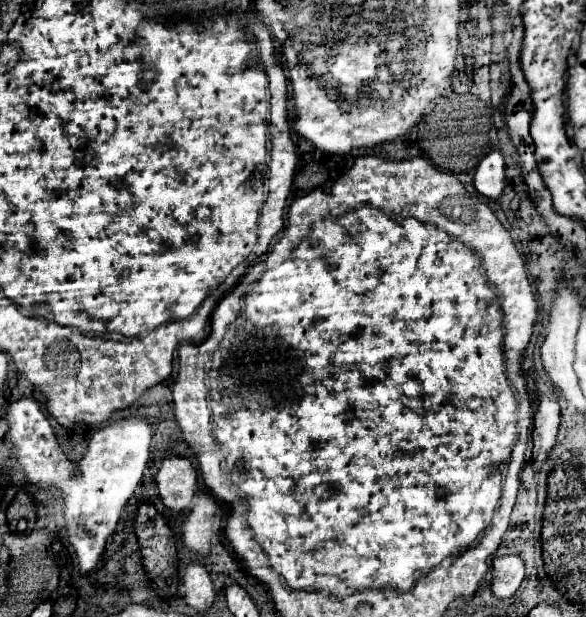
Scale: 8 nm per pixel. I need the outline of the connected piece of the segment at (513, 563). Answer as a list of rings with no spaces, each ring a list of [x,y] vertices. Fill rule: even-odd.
[[[509,554],[503,558],[495,558],[493,560],[493,578],[491,578],[491,590],[497,598],[507,600],[511,598],[525,574],[525,564],[521,560],[521,556],[517,554]]]

